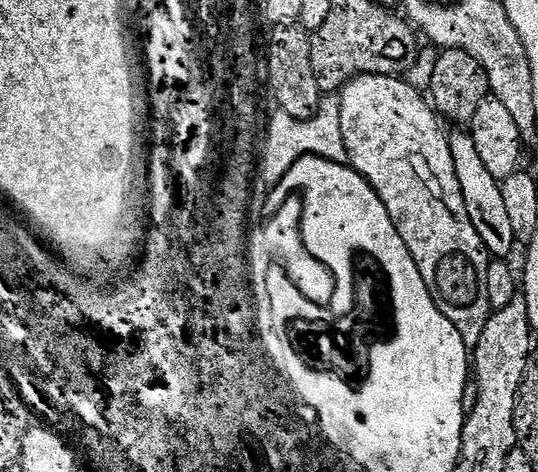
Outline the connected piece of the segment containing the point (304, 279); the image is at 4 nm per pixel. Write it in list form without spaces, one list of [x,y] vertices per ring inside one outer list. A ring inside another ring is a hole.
[[[280,184],[271,189],[271,200],[284,200],[284,196],[288,196],[288,204],[284,204],[284,208],[276,212],[276,220],[268,224],[268,240],[272,240],[272,244],[276,244],[276,252],[280,252],[284,260],[288,260],[288,272],[296,276],[296,284],[304,288],[304,296],[308,296],[304,304],[312,304],[312,308],[320,308],[320,312],[332,312],[332,304],[336,304],[336,288],[340,288],[340,284],[336,284],[336,272],[332,264],[328,264],[328,260],[320,260],[320,256],[315,256],[309,250],[308,240],[304,237],[304,216],[308,216],[308,192],[304,192],[304,188],[283,188]],[[292,212],[300,216],[300,224],[292,220]]]

